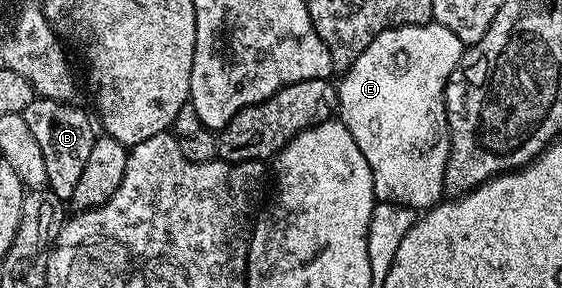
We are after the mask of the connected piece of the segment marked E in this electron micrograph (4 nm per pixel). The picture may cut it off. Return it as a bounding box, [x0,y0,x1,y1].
[337,23,465,213]

